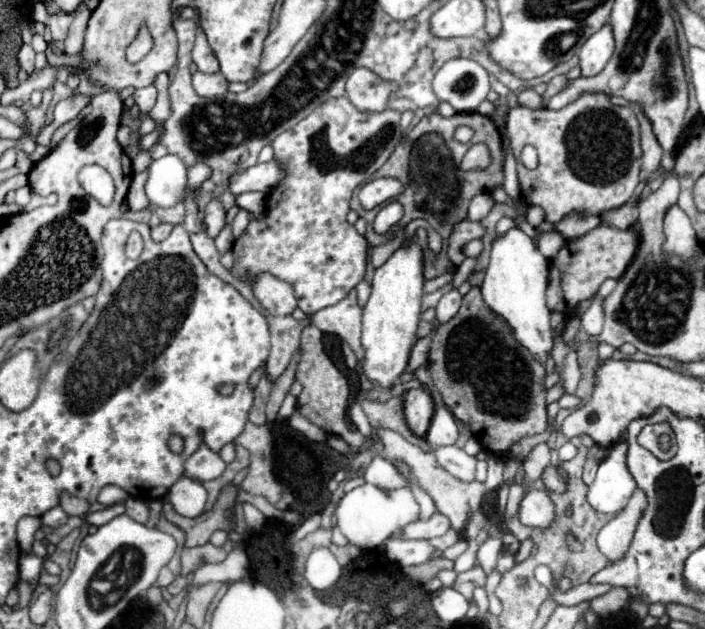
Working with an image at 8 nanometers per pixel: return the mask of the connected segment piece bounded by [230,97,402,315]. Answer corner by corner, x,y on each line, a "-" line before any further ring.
346,97
328,99
296,127
278,135
272,141
272,147
274,157
286,163
286,177
270,191
266,201
266,217
262,221
252,219
246,231
234,243
234,265
230,269
232,275
252,285
260,273
272,273
294,287
298,307
306,315
312,315
344,299
364,277
368,253
366,237
346,221
350,197
356,185
368,181
386,163
400,139
402,131
398,111
386,109
382,113
362,113

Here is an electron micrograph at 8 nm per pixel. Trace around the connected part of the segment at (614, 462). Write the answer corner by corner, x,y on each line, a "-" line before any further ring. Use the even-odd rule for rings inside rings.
616,443
600,463
594,483
588,487
588,503
600,513
620,513
636,489
626,467
626,449
626,443

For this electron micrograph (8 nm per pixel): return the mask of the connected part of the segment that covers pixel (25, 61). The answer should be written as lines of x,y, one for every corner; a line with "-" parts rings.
24,45
18,53
18,63
24,71
32,73
34,71
34,59
36,59
36,51
30,47
30,45

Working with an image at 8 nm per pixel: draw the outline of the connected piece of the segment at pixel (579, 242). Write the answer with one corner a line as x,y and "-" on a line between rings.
604,221
584,237
566,241
566,245
550,263
550,283
546,293
548,307
552,311
572,313
574,307
582,299
590,299
606,279
622,277
622,273
634,259
634,253
636,253
634,235
630,231
614,229

